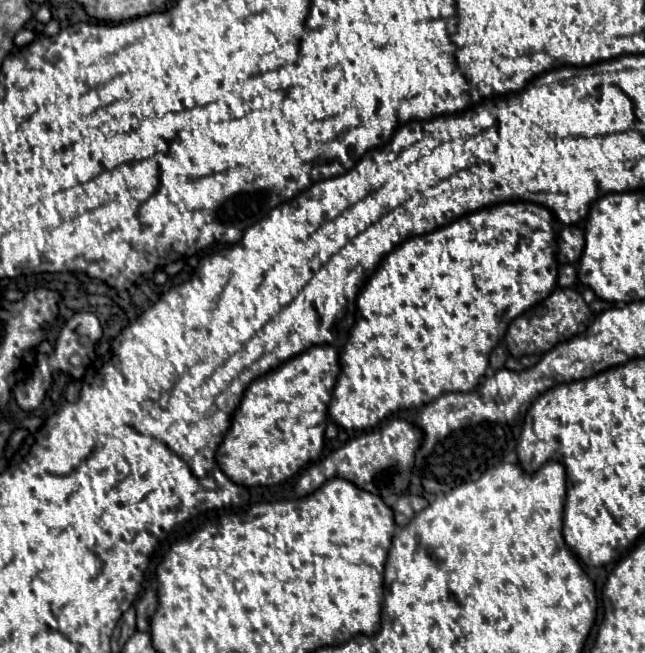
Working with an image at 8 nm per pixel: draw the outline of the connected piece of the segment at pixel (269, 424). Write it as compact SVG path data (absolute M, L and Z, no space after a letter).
M312 346L308 352L294 356L270 374L254 380L232 416L232 426L226 432L216 460L230 480L244 486L270 486L294 478L308 462L316 462L324 448L324 430L328 422L328 404L336 376L340 374L340 348L338 346Z

